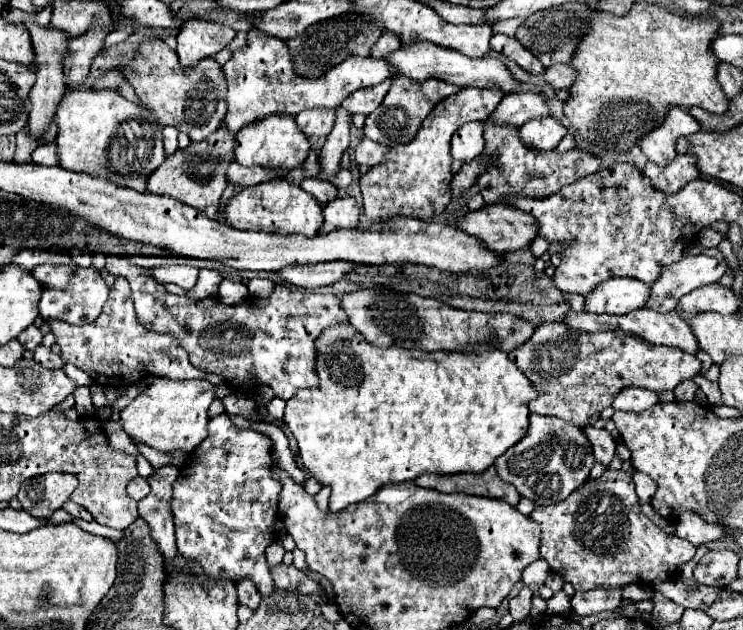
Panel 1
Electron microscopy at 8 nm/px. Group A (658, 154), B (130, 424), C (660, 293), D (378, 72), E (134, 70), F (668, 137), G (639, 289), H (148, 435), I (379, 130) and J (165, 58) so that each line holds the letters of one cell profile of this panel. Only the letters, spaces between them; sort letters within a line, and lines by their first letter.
A F
B H
C
D
E J
G
I

